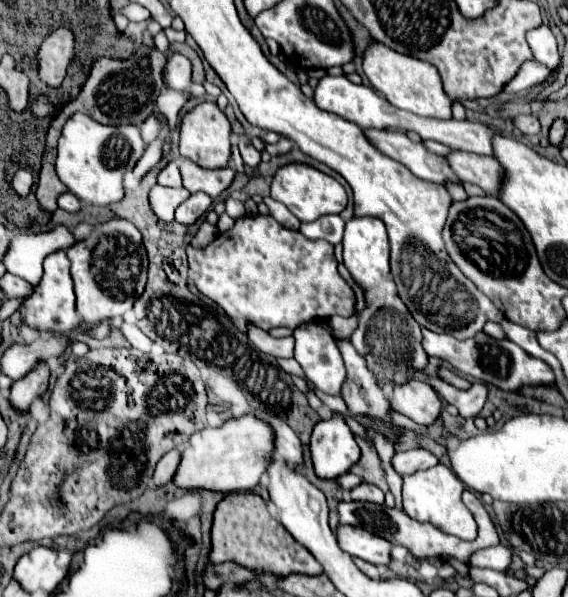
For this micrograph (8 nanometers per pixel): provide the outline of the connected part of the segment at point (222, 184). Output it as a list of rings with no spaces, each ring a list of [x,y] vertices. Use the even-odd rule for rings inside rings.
[[[188,159],[180,161],[180,171],[182,171],[182,183],[190,193],[204,191],[212,199],[216,199],[222,191],[226,191],[236,177],[236,171],[232,167],[204,169]]]

